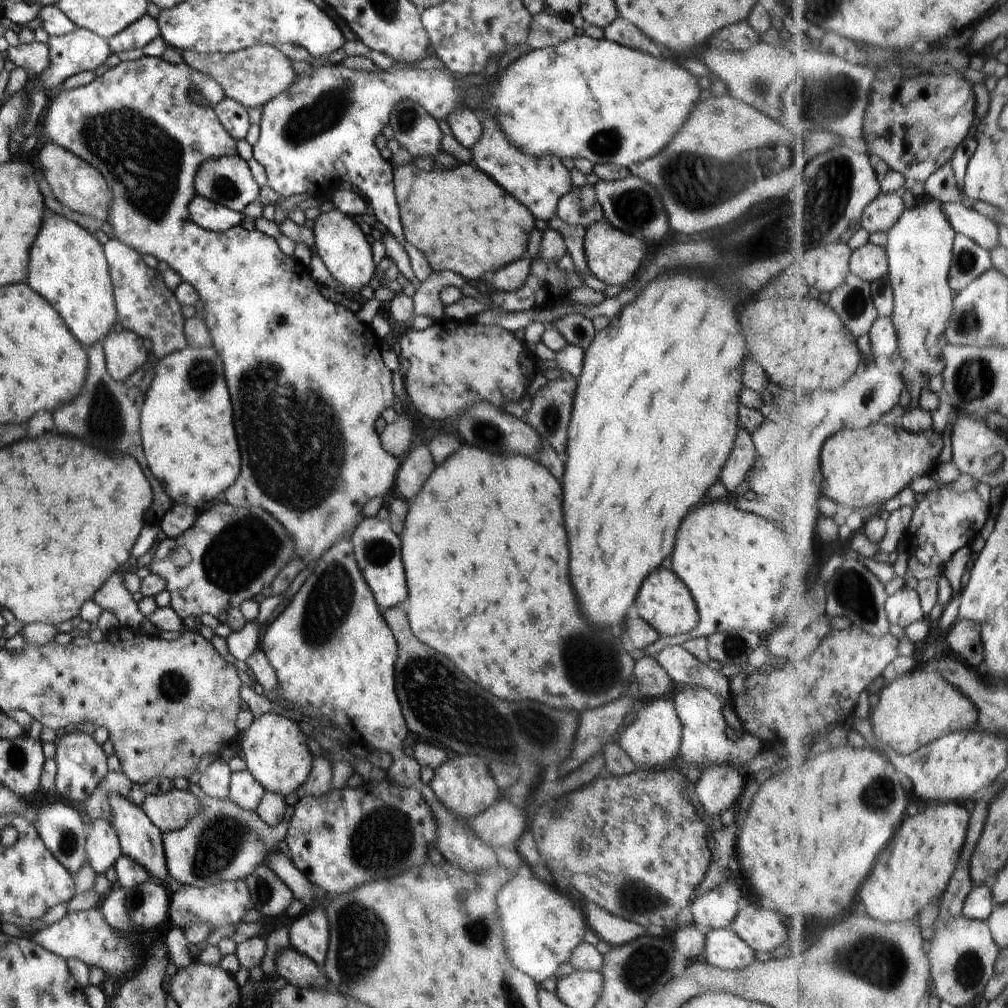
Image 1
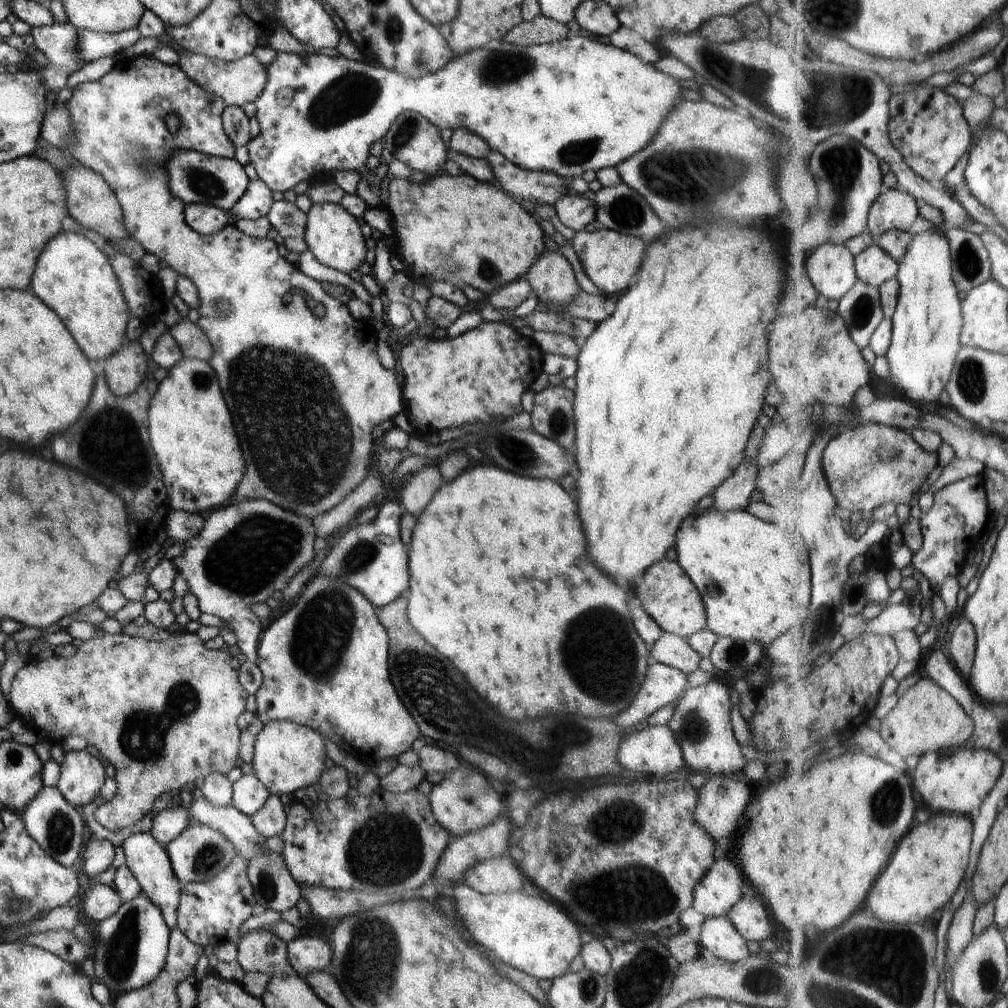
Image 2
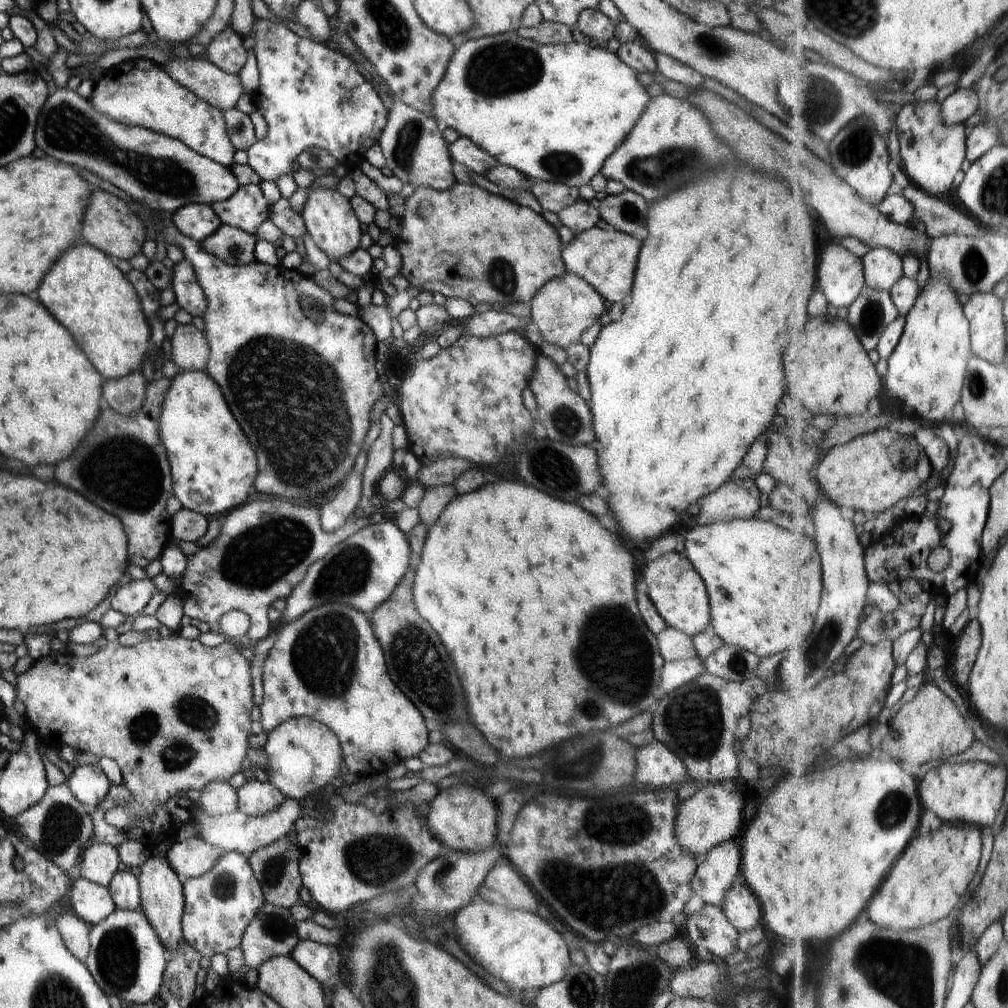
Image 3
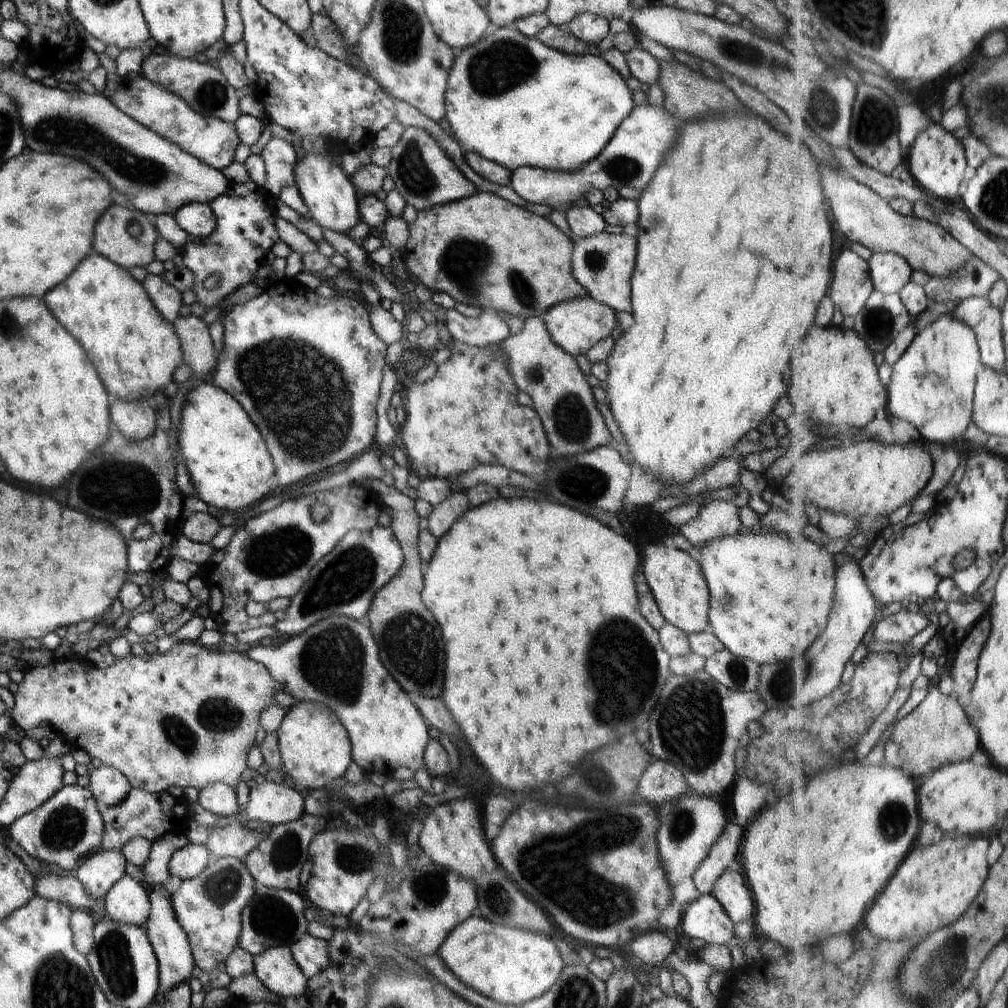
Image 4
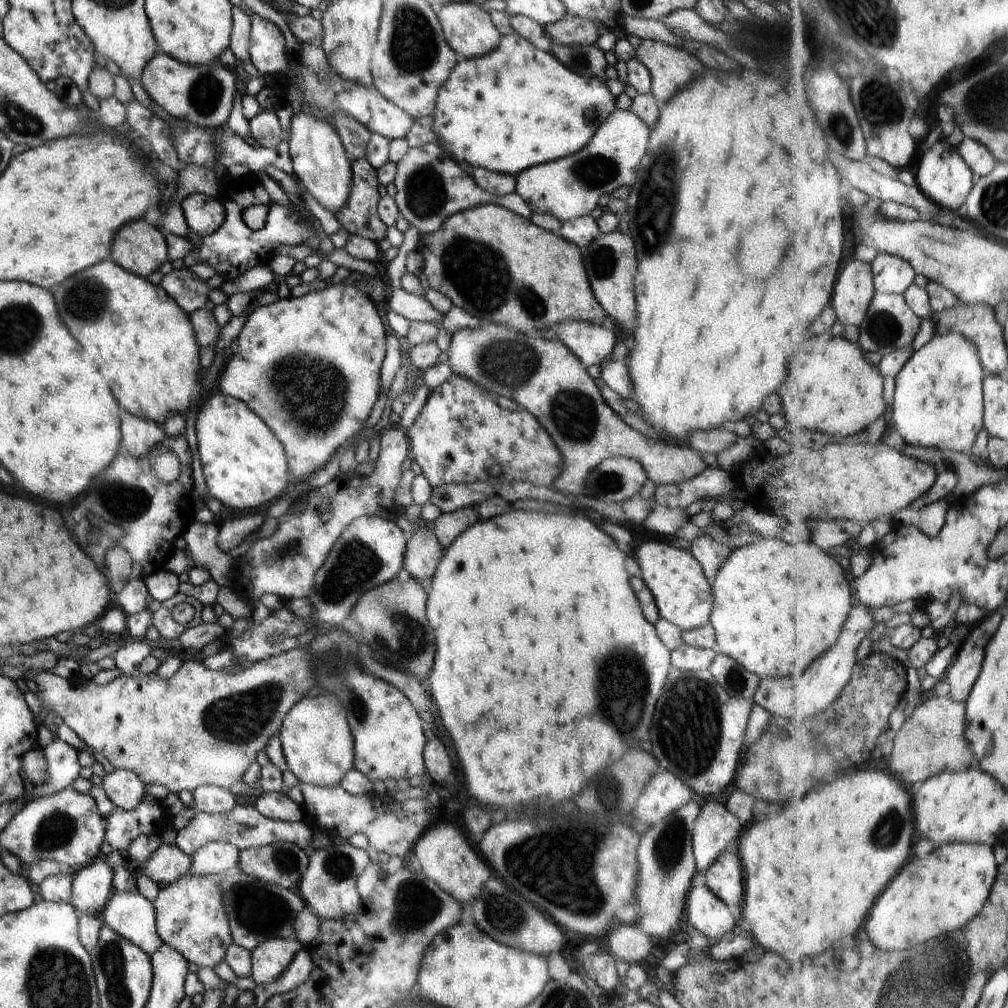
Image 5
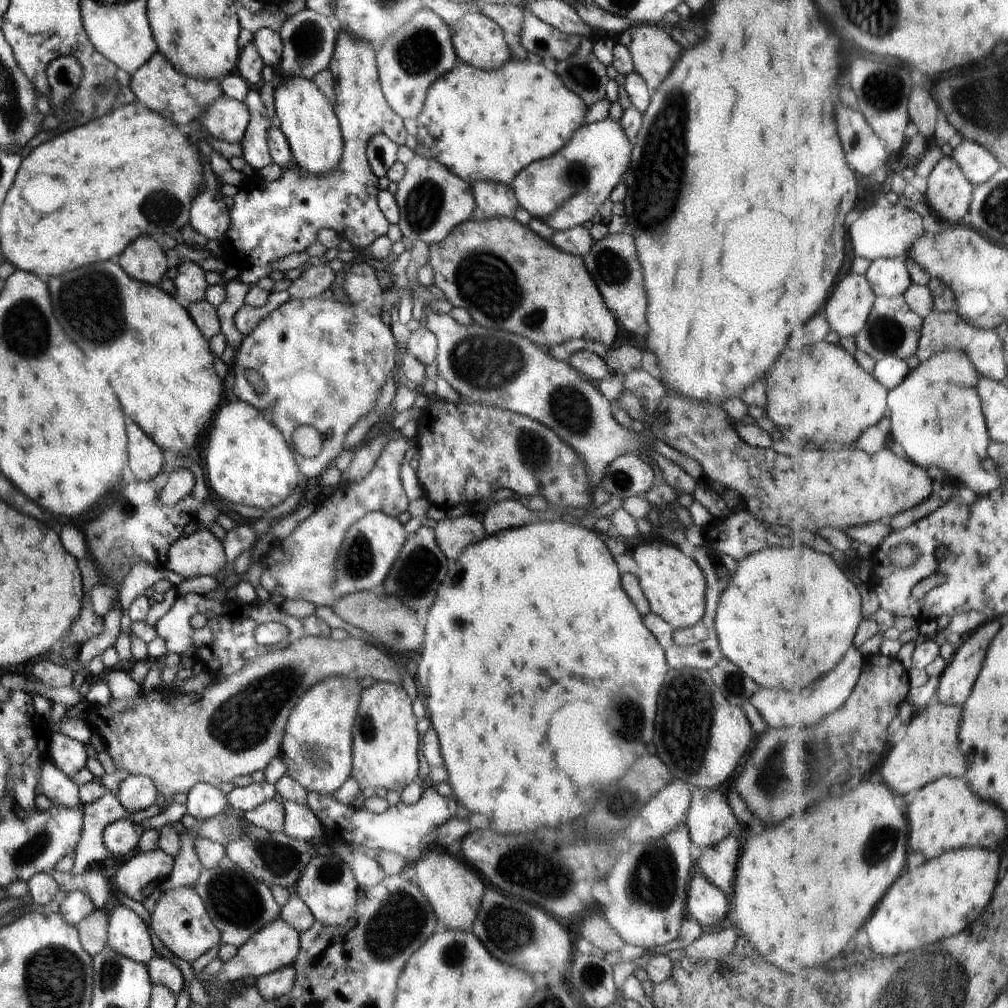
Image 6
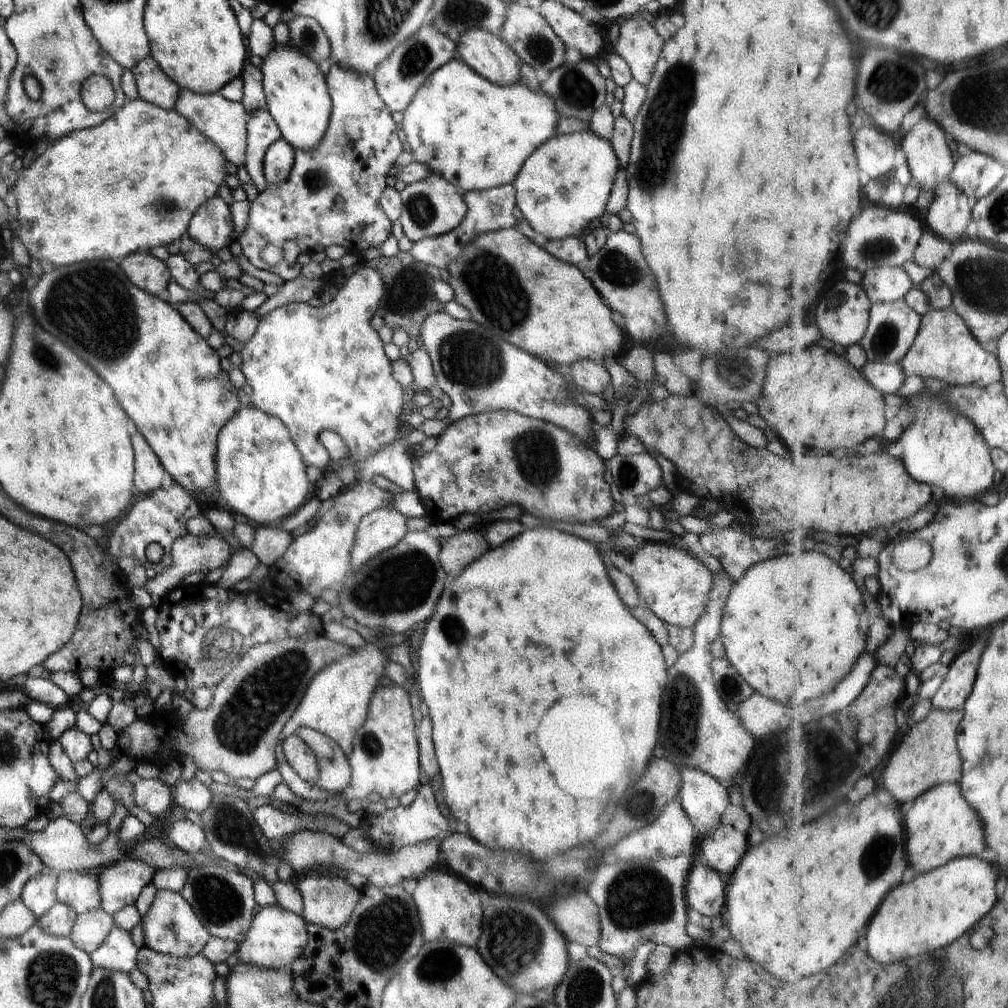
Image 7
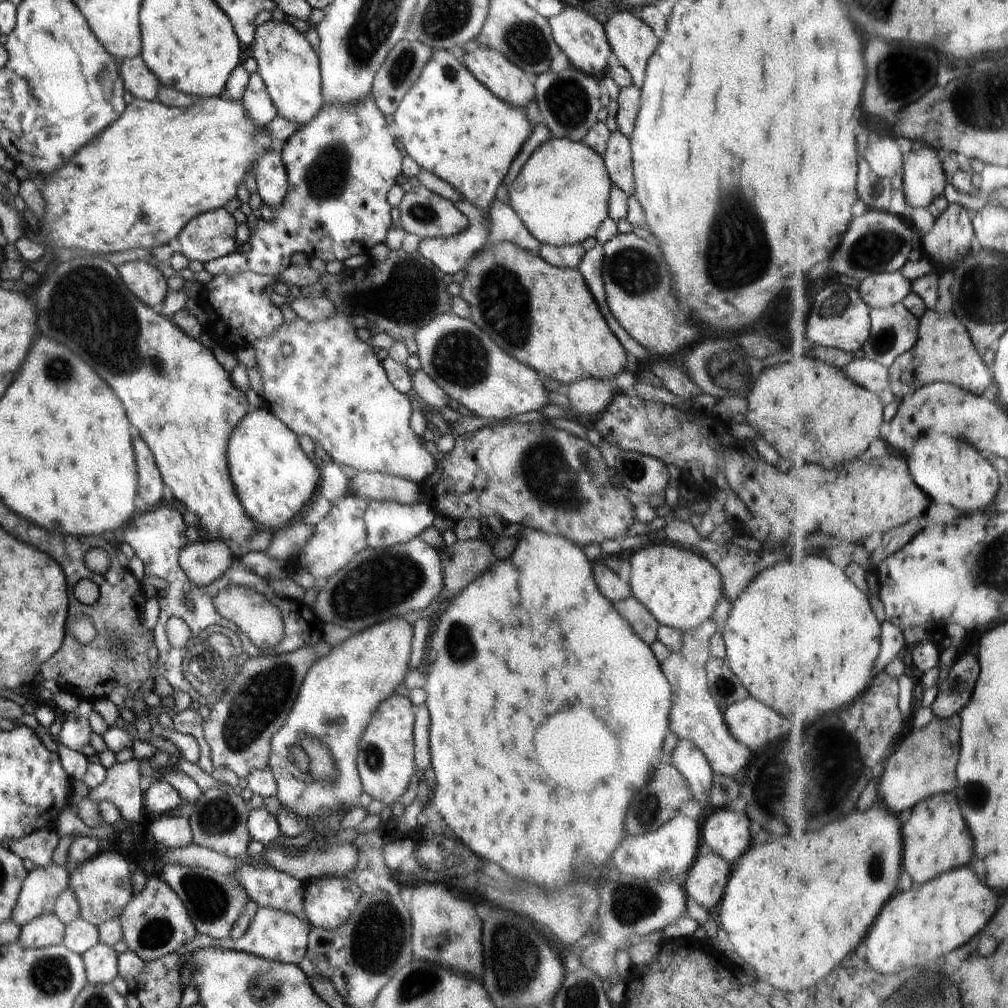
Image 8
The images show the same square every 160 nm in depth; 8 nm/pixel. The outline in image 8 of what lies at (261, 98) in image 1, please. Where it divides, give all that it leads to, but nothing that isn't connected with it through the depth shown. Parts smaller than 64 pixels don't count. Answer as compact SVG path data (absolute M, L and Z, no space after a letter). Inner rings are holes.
M132 57L118 63L123 85L134 98L156 101L160 82L150 72L142 57Z

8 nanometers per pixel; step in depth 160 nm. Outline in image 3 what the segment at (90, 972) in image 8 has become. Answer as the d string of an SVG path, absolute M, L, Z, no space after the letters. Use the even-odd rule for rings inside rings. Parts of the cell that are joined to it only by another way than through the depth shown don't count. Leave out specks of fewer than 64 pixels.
M121 867L107 889L117 909L135 911L141 908L141 890L135 871Z

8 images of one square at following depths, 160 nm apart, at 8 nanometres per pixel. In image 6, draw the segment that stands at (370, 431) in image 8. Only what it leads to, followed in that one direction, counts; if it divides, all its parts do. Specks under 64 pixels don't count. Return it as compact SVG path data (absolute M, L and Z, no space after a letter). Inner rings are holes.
M364 261L355 262L346 272L343 289L349 302L337 302L321 297L311 299L290 299L273 310L246 337L243 337L241 347L235 352L231 366L235 366L235 375L229 376L226 388L228 394L238 398L263 411L272 412L274 426L284 435L285 441L293 452L300 476L313 479L318 477L336 458L342 454L343 440L346 433L370 412L378 402L378 396L384 382L392 376L398 376L397 342L394 340L390 326L382 323L380 314L383 307L383 288L376 276L376 270ZM246 372L260 374L264 379L267 392L259 396L254 392L252 381L246 378ZM299 426L311 426L321 436L321 451L312 459L304 458L294 450L292 444L293 432Z

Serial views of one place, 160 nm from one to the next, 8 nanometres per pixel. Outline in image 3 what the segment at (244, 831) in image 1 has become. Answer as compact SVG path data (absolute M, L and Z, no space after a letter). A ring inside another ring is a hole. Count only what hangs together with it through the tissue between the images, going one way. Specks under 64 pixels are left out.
M200 837L185 841L172 840L166 859L174 872L183 880L193 879L208 872L220 857L220 850Z

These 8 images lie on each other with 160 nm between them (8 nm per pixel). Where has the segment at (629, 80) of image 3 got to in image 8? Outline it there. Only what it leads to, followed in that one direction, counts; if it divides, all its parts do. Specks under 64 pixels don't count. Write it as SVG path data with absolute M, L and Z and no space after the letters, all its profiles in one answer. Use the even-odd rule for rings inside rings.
M444 49L432 54L393 115L393 130L406 154L422 169L434 173L453 186L466 201L480 210L488 210L491 202L496 199L496 189L502 184L510 163L518 156L522 145L532 132L526 109L510 107L501 101L457 58Z

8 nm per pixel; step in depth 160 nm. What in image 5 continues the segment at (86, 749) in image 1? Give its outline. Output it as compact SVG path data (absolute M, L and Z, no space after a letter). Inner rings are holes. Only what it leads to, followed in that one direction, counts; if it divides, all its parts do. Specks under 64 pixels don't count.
M109 769L101 787L118 809L133 811L147 795L145 784L131 770Z

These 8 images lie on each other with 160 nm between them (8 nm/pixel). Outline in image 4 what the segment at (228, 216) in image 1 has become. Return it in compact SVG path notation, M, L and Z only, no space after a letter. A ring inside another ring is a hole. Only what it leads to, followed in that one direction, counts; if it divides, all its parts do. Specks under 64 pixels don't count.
M190 203L181 206L173 215L180 228L200 239L210 236L217 228L217 218L209 203Z

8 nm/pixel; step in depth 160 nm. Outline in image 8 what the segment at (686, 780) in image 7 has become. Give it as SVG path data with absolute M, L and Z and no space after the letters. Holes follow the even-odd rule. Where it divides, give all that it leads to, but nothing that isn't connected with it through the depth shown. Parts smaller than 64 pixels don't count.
M680 739L671 753L669 762L688 781L691 793L693 794L692 799L700 800L704 796L708 796L708 799L710 798L713 786L713 770L710 768L702 751L695 747L694 743L686 739Z

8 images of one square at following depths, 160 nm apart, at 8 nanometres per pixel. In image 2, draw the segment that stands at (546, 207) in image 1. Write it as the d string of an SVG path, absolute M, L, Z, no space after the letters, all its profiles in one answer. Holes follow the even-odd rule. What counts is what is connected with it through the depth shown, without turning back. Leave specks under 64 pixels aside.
M490 151L486 158L490 161L495 179L511 196L519 196L528 204L552 205L566 194L565 182L557 174L544 171L527 171L512 164L505 156Z

